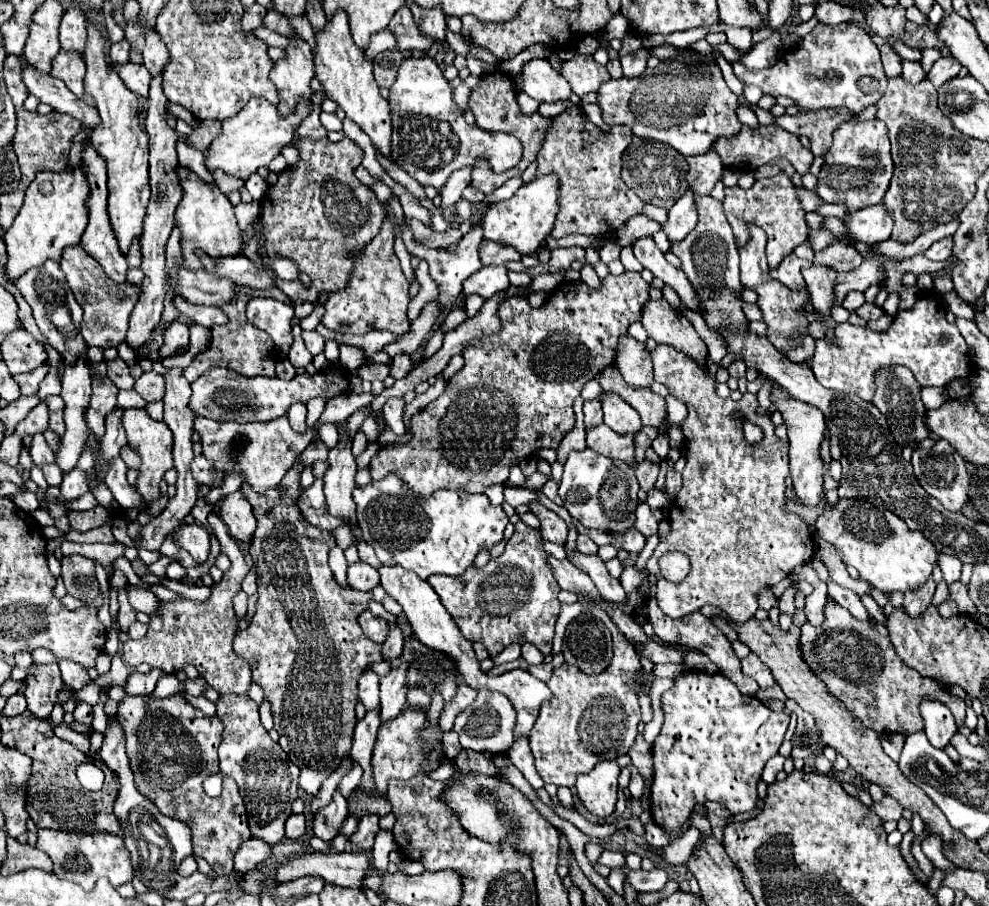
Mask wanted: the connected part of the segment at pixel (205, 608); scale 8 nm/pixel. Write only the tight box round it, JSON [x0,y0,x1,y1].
[122,508,252,694]

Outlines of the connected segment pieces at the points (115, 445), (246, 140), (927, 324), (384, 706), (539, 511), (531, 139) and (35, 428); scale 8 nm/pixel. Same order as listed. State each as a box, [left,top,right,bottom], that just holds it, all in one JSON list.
[[102,406,126,460],[206,96,312,180],[812,296,972,402],[380,664,408,724],[530,502,566,546],[470,72,550,172],[16,402,46,438]]

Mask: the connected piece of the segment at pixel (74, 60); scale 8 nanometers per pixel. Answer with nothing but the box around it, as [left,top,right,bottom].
[50,50,86,98]

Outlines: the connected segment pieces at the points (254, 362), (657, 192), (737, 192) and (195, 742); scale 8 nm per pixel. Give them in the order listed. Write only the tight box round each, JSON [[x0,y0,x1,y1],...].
[[183,286,290,383],[622,136,688,210],[724,172,808,269],[116,692,248,874]]

